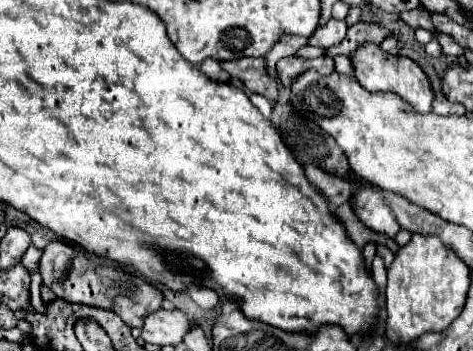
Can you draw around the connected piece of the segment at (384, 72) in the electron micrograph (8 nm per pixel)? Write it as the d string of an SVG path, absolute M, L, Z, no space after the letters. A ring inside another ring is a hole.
M366 42L366 46L358 46L358 50L350 56L350 60L352 60L352 68L358 84L368 92L380 92L380 90L396 92L404 100L408 100L418 112L426 114L432 110L430 104L434 100L434 92L432 92L430 80L414 60L398 54L388 54L380 48L380 44L372 44L372 42Z

